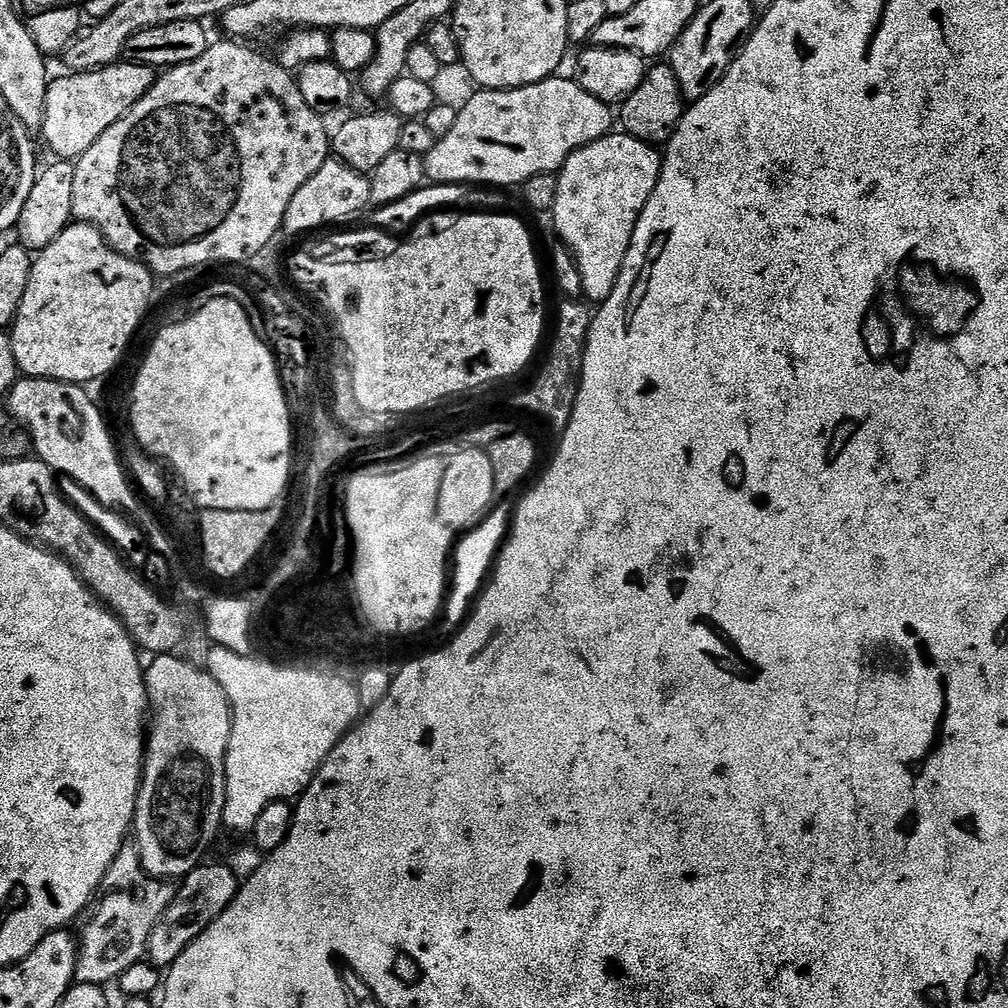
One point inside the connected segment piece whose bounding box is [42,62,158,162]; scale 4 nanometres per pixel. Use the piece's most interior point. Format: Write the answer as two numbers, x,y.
80,107

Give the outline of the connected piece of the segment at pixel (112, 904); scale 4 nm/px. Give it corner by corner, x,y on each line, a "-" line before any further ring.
128,842
118,858
114,858
110,870
106,870
100,892
108,892
108,897
91,909
92,917
85,922
80,936
78,932
76,980
81,984
108,986
111,980
112,983
119,981
121,974
130,970
130,966
145,959
151,931
170,906
174,888
171,883
151,876
145,870
139,848
135,843

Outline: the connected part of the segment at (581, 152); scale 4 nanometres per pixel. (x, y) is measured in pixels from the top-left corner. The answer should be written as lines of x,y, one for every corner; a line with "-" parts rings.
613,130
608,135
582,146
577,152
571,152
560,167
556,176
558,198
554,198
550,219
556,227
557,234
564,239
561,240
563,247
572,253
572,259
576,261
578,270
582,274
585,301
599,306
606,298
610,298
618,282
618,274
622,270
626,250
630,250
630,242
634,238
638,218
646,202
650,202
650,194
654,194
654,186
658,186
661,163
661,153
653,145
642,142
623,130

